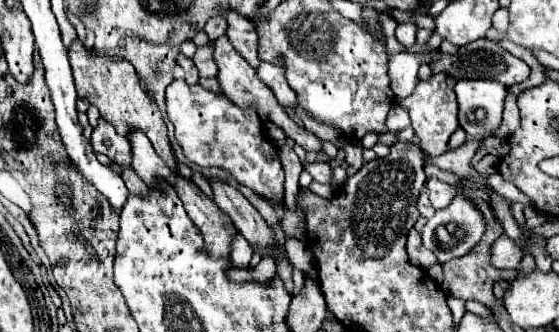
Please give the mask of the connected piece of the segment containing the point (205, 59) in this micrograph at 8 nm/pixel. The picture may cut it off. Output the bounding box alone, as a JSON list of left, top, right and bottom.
[194,45,218,77]

